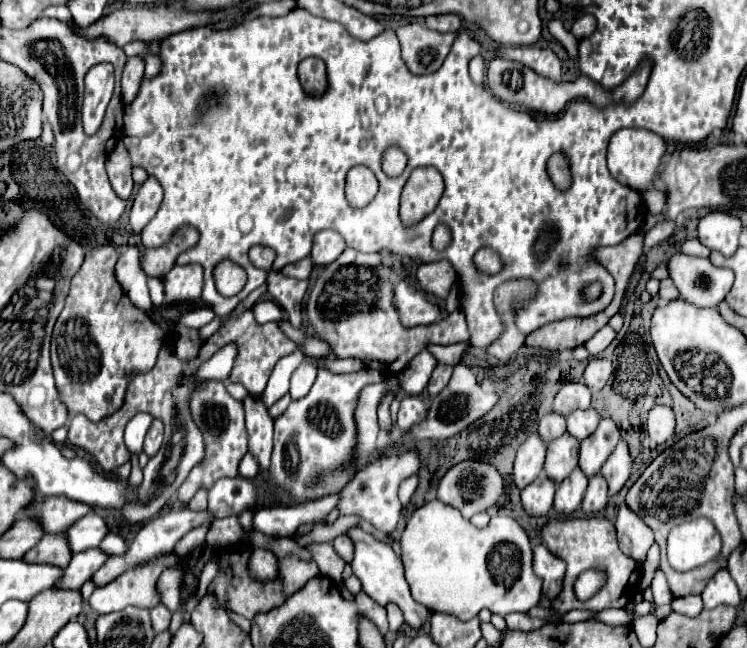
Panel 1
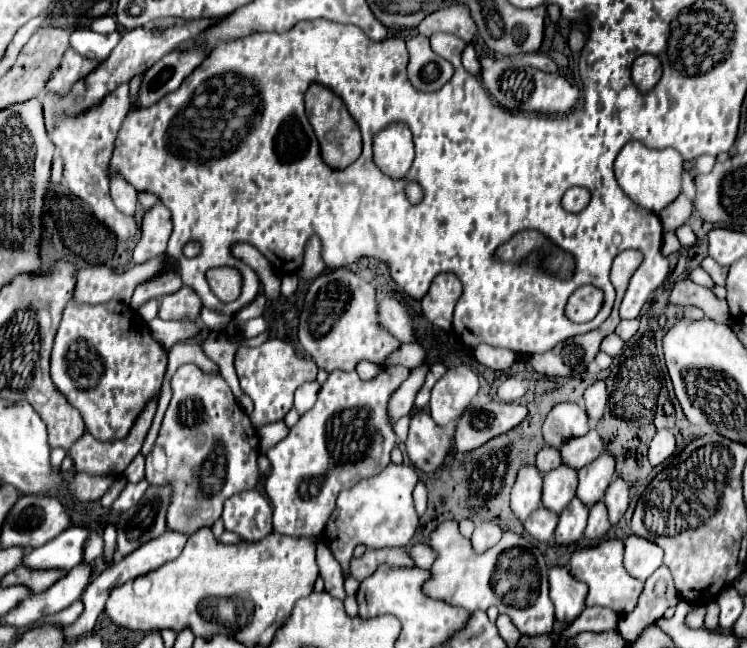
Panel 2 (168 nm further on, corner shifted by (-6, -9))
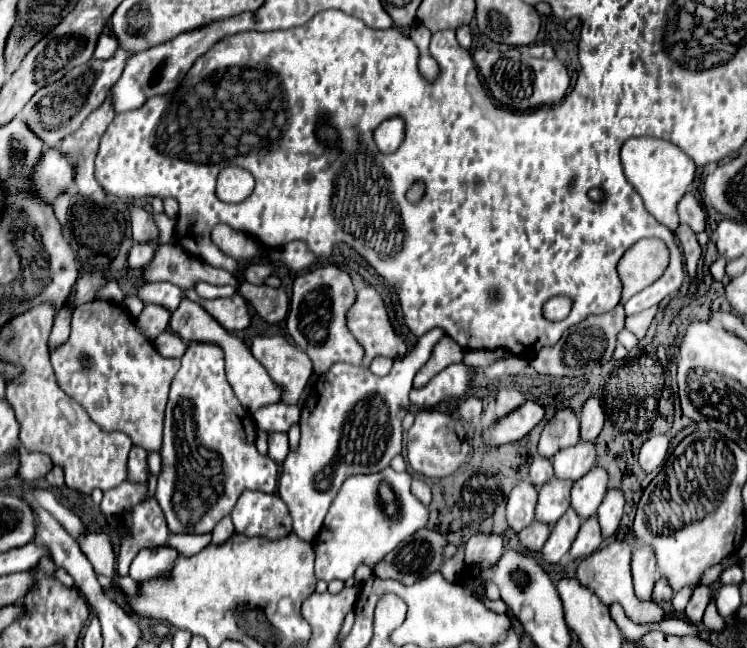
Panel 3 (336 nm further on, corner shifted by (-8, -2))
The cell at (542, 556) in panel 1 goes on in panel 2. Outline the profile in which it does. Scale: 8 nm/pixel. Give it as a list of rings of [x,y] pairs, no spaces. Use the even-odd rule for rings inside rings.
[[[554,566],[550,570],[550,598],[556,608],[556,618],[570,624],[582,610],[588,586],[576,580],[564,566]]]

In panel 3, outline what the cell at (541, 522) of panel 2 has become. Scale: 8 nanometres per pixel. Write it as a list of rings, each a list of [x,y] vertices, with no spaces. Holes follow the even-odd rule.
[[[532,521],[524,531],[518,533],[520,549],[522,551],[528,551],[528,553],[540,551],[544,547],[546,539],[548,539],[548,533],[550,533],[550,527],[548,525],[538,523],[538,521]]]

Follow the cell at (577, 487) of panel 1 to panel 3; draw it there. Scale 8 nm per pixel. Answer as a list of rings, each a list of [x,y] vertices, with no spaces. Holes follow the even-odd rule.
[[[568,509],[560,517],[560,521],[552,527],[548,541],[542,547],[542,559],[548,565],[556,565],[556,563],[564,561],[572,541],[576,539],[576,531],[580,529],[580,525],[582,525],[582,521],[580,521],[580,517],[572,509]]]

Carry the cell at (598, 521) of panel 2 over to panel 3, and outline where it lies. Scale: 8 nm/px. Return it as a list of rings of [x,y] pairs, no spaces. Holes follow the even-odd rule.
[[[590,517],[582,523],[568,555],[570,555],[570,561],[574,559],[582,559],[582,557],[588,557],[592,555],[602,543],[602,535],[600,535],[600,525],[596,521],[596,517]]]

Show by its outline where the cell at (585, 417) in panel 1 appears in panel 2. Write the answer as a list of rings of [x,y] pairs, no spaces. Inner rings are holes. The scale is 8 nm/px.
[[[590,430],[582,438],[570,438],[570,442],[562,444],[560,448],[562,462],[568,466],[574,466],[576,470],[586,466],[586,462],[592,462],[594,458],[598,458],[602,450],[604,450],[604,442],[596,430]]]

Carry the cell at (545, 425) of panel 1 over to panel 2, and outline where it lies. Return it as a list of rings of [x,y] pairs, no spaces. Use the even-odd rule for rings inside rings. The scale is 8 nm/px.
[[[544,446],[538,456],[536,456],[536,466],[542,474],[546,474],[548,470],[552,470],[554,466],[558,466],[558,462],[562,462],[562,456],[560,456],[560,450],[558,448],[552,448],[552,446]]]

